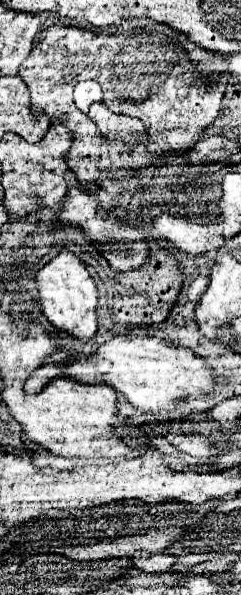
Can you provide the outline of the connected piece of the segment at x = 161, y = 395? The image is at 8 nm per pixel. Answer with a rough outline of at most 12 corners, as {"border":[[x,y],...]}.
{"border":[[115,337],[97,353],[49,363],[29,381],[105,383],[141,411],[211,391],[215,377],[185,347]]}

